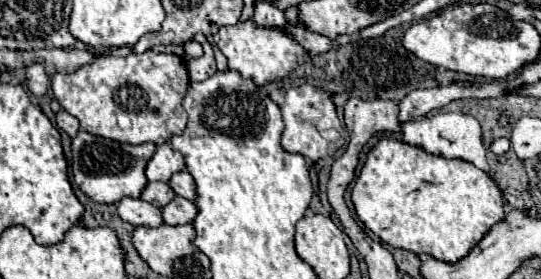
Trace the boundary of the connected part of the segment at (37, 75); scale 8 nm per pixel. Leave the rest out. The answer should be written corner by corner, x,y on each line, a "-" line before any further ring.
39,63
27,67
27,87
29,87
29,91
35,97
41,97
41,95
47,93
47,89
49,89
49,77
47,77
45,69

